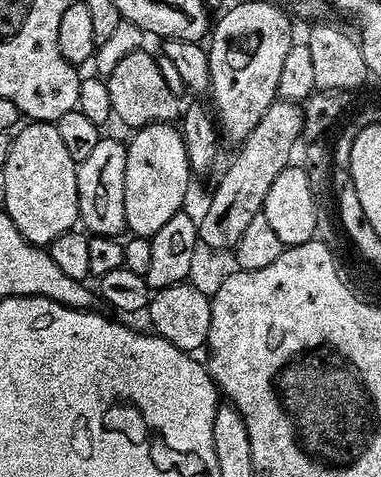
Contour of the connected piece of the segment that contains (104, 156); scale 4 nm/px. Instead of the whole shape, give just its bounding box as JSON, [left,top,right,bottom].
[78,136,127,237]

